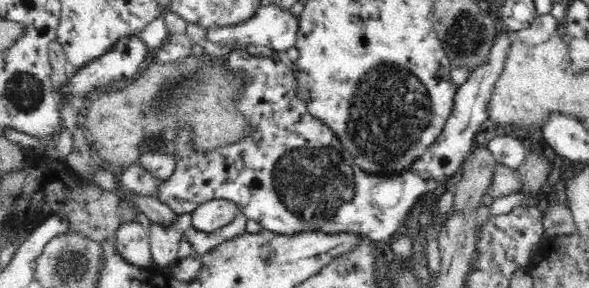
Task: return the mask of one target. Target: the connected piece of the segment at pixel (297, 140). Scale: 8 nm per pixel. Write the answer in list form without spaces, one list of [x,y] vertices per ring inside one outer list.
[[[505,26],[494,35],[486,60],[470,70],[468,80],[459,85],[455,93],[453,111],[441,136],[427,149],[421,159],[417,159],[405,173],[395,177],[373,177],[353,163],[352,157],[342,148],[342,143],[334,131],[321,121],[317,121],[315,117],[311,117],[307,105],[303,105],[303,99],[297,97],[297,80],[285,59],[273,55],[255,56],[245,49],[233,50],[225,55],[229,68],[233,70],[239,68],[247,72],[249,78],[249,83],[241,89],[237,106],[243,114],[247,114],[247,120],[255,126],[255,129],[261,129],[261,133],[255,131],[253,137],[245,142],[201,154],[194,153],[190,149],[190,145],[186,143],[189,141],[189,134],[181,131],[175,142],[175,155],[173,155],[176,163],[175,173],[169,177],[169,181],[158,181],[158,199],[179,215],[191,214],[199,205],[211,200],[228,199],[239,205],[241,213],[247,218],[260,222],[265,230],[285,235],[308,231],[357,232],[365,236],[368,241],[385,241],[407,227],[417,205],[424,207],[426,204],[436,204],[443,185],[462,171],[465,159],[477,147],[475,136],[481,129],[481,122],[486,118],[486,103],[491,91],[489,87],[492,87],[493,81],[499,77],[513,39],[513,32]]]

